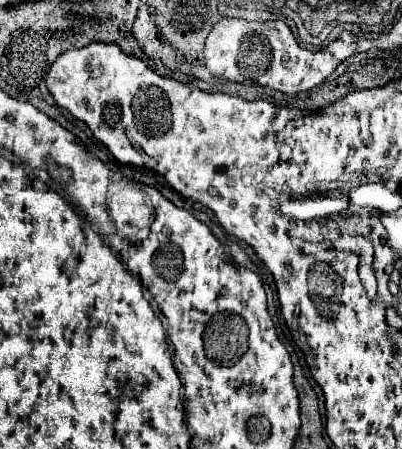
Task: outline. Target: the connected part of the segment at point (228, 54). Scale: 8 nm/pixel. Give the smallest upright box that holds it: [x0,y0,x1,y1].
[204,18,360,96]

